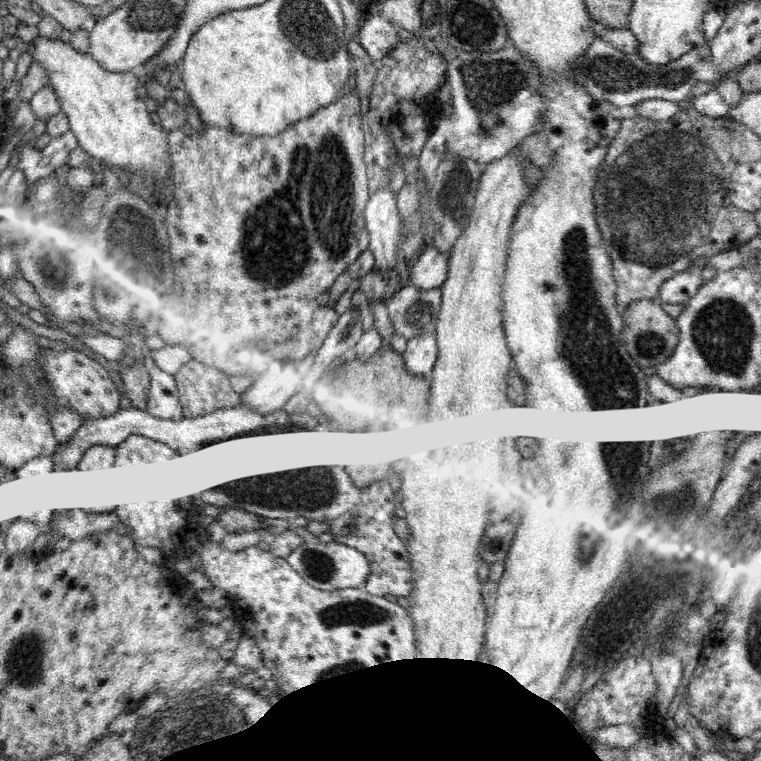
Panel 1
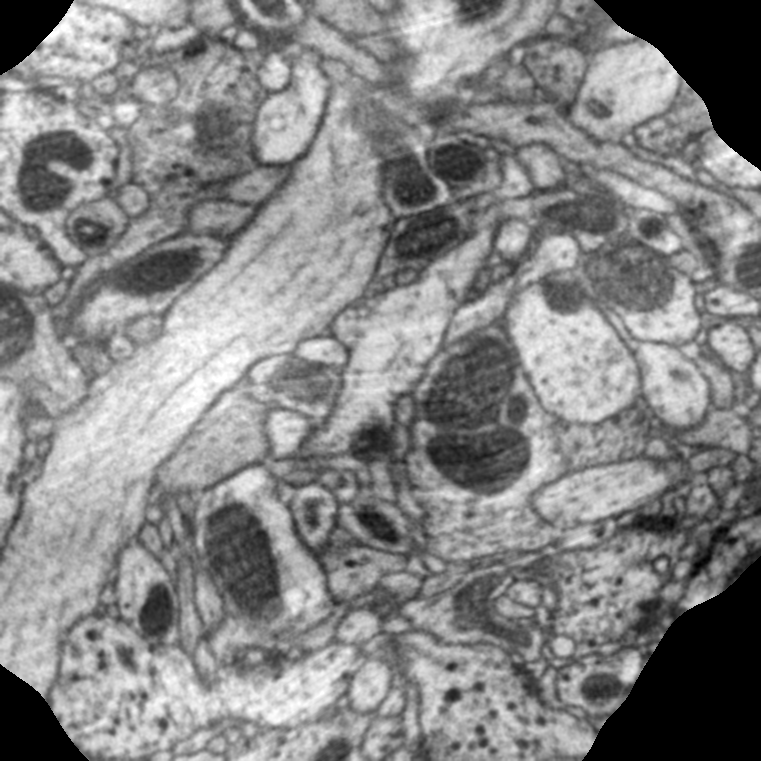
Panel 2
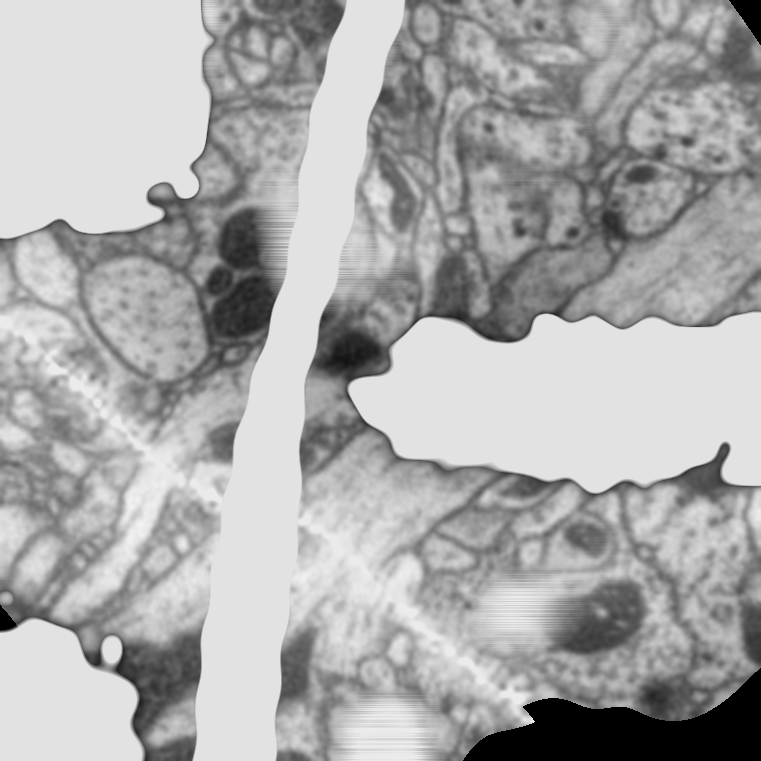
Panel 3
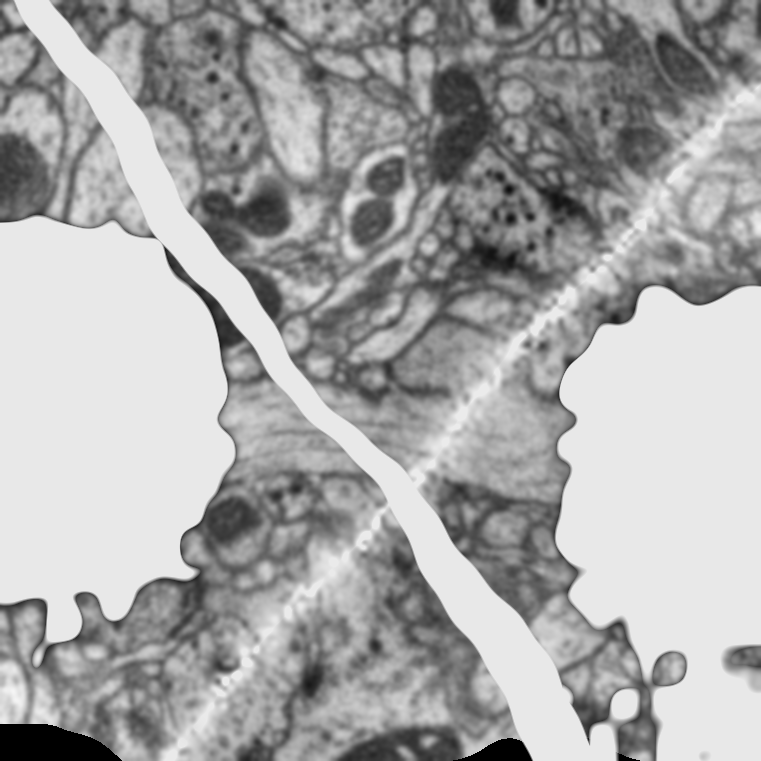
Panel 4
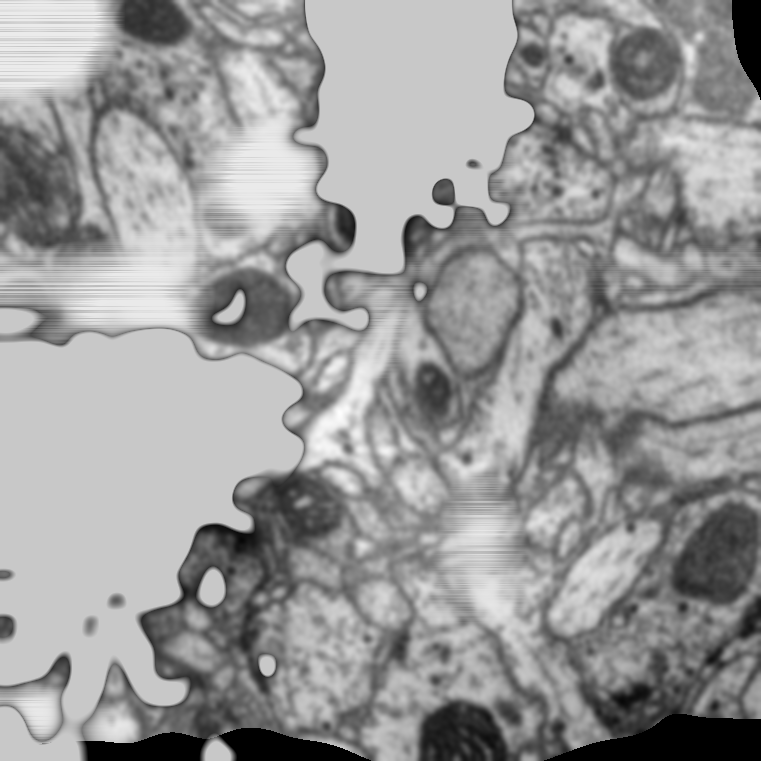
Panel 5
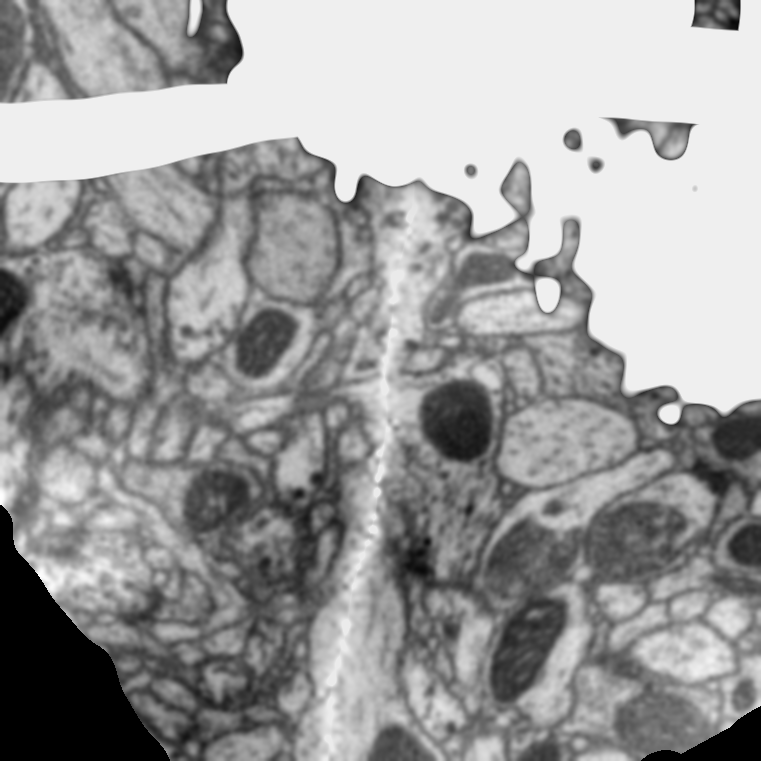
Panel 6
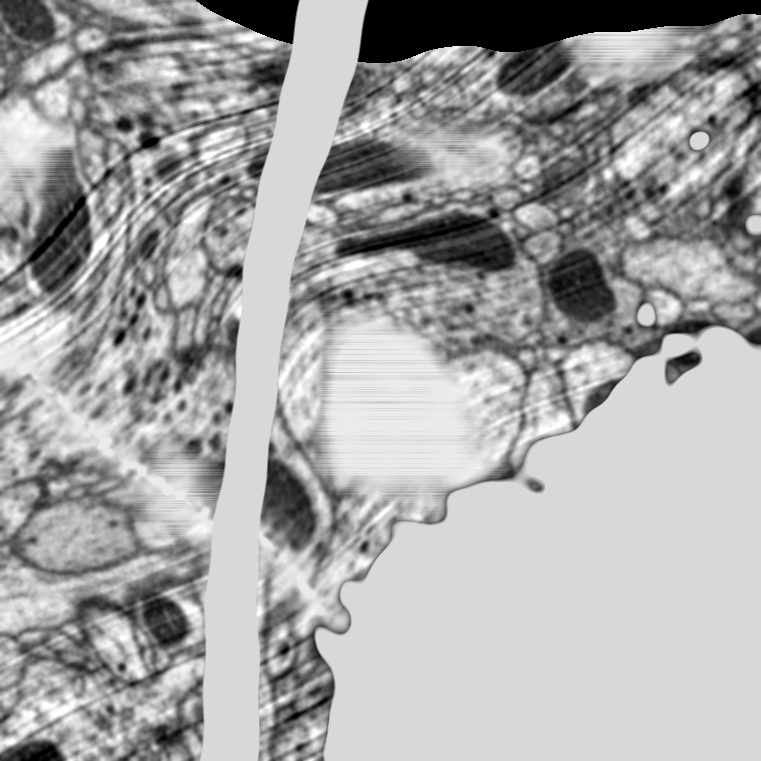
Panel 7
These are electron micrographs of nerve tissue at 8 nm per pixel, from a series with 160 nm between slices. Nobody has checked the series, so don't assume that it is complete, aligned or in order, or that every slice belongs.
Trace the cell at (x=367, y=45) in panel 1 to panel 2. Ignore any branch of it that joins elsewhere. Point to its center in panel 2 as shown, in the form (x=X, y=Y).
(x=512, y=241)

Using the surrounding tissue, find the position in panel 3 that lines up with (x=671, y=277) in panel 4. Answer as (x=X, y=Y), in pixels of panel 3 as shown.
(x=683, y=135)

